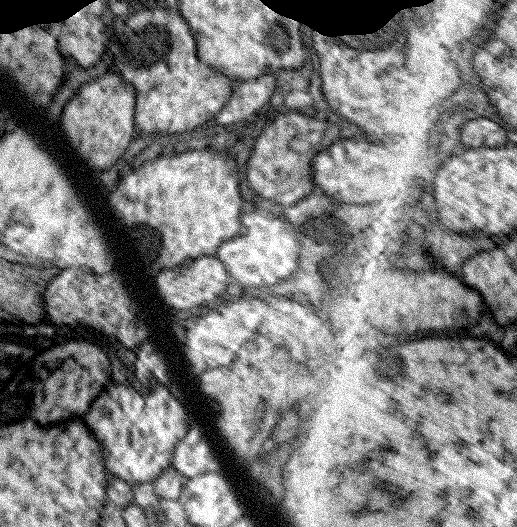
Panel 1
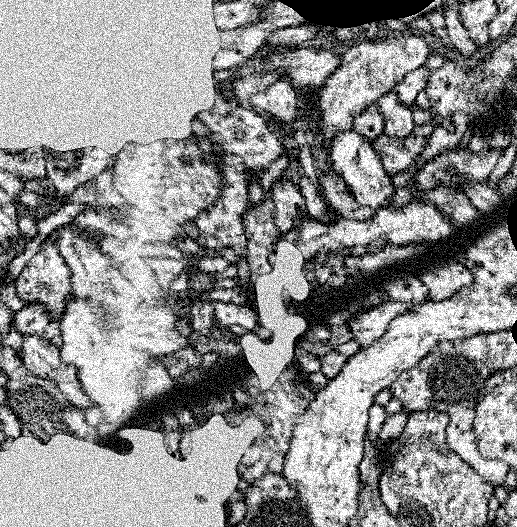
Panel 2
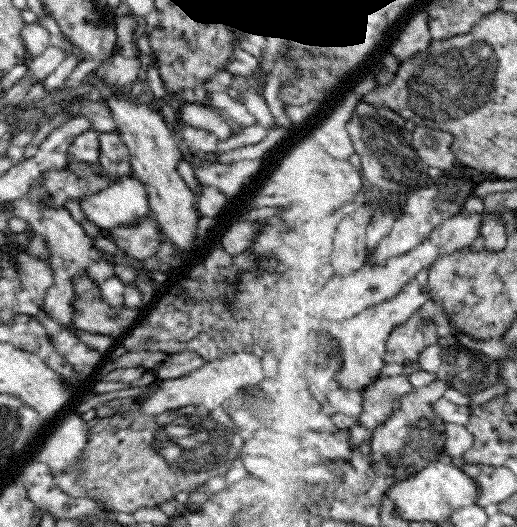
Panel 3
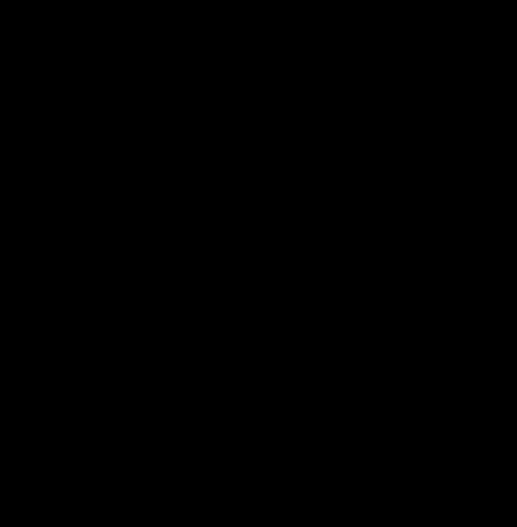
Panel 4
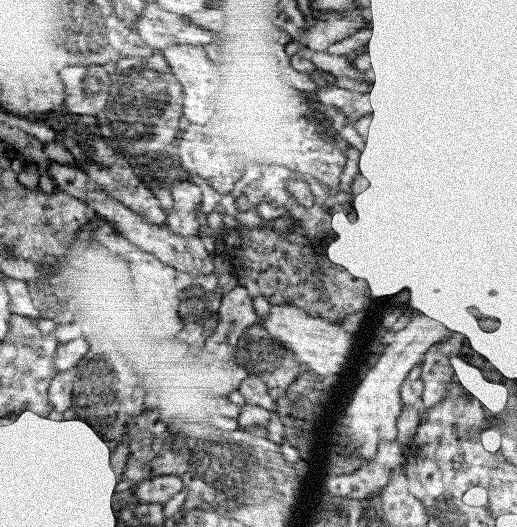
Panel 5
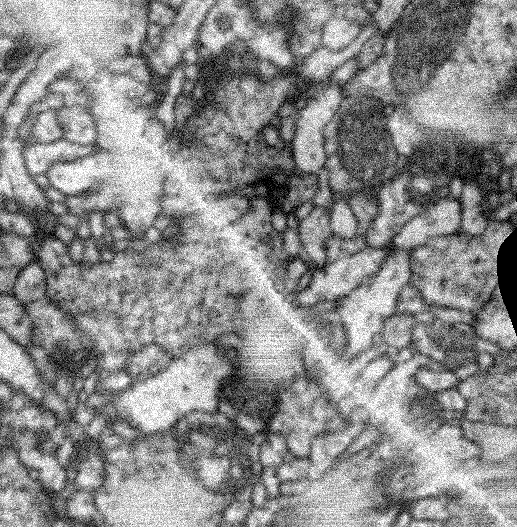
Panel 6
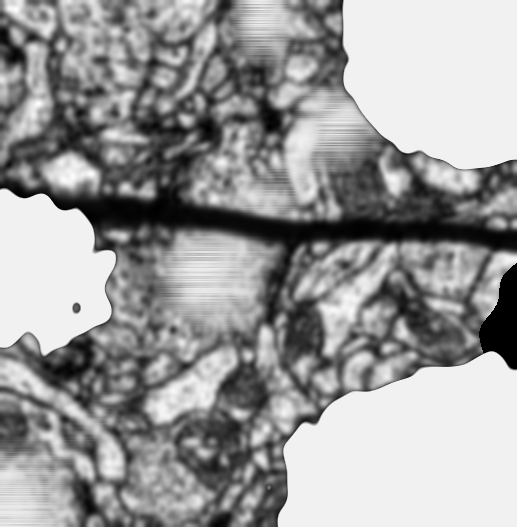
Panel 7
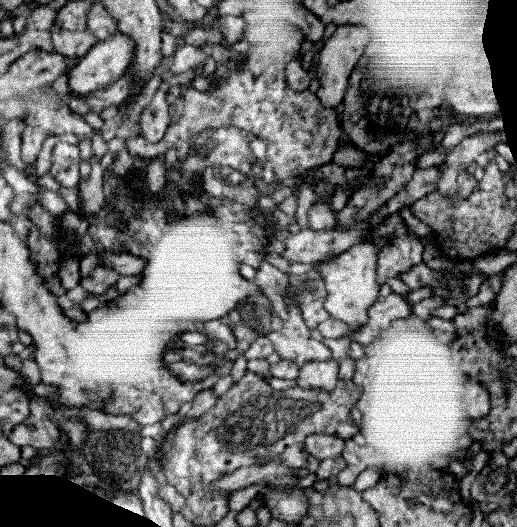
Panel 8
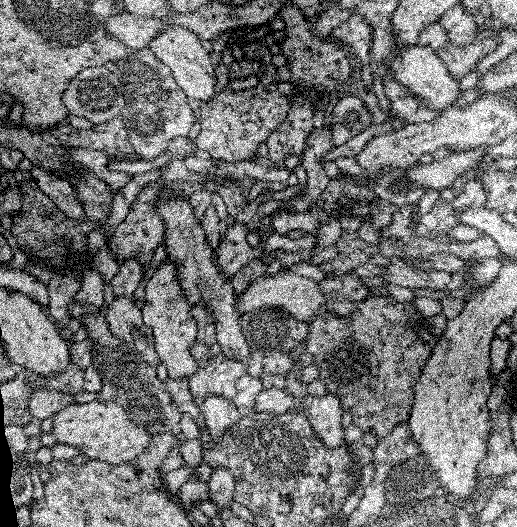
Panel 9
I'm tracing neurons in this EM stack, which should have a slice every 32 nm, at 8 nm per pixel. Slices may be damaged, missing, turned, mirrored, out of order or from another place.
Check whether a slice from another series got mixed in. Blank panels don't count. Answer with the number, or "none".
1

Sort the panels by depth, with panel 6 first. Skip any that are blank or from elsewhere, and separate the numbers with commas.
6, 7, 3, 5, 8, 2, 9

